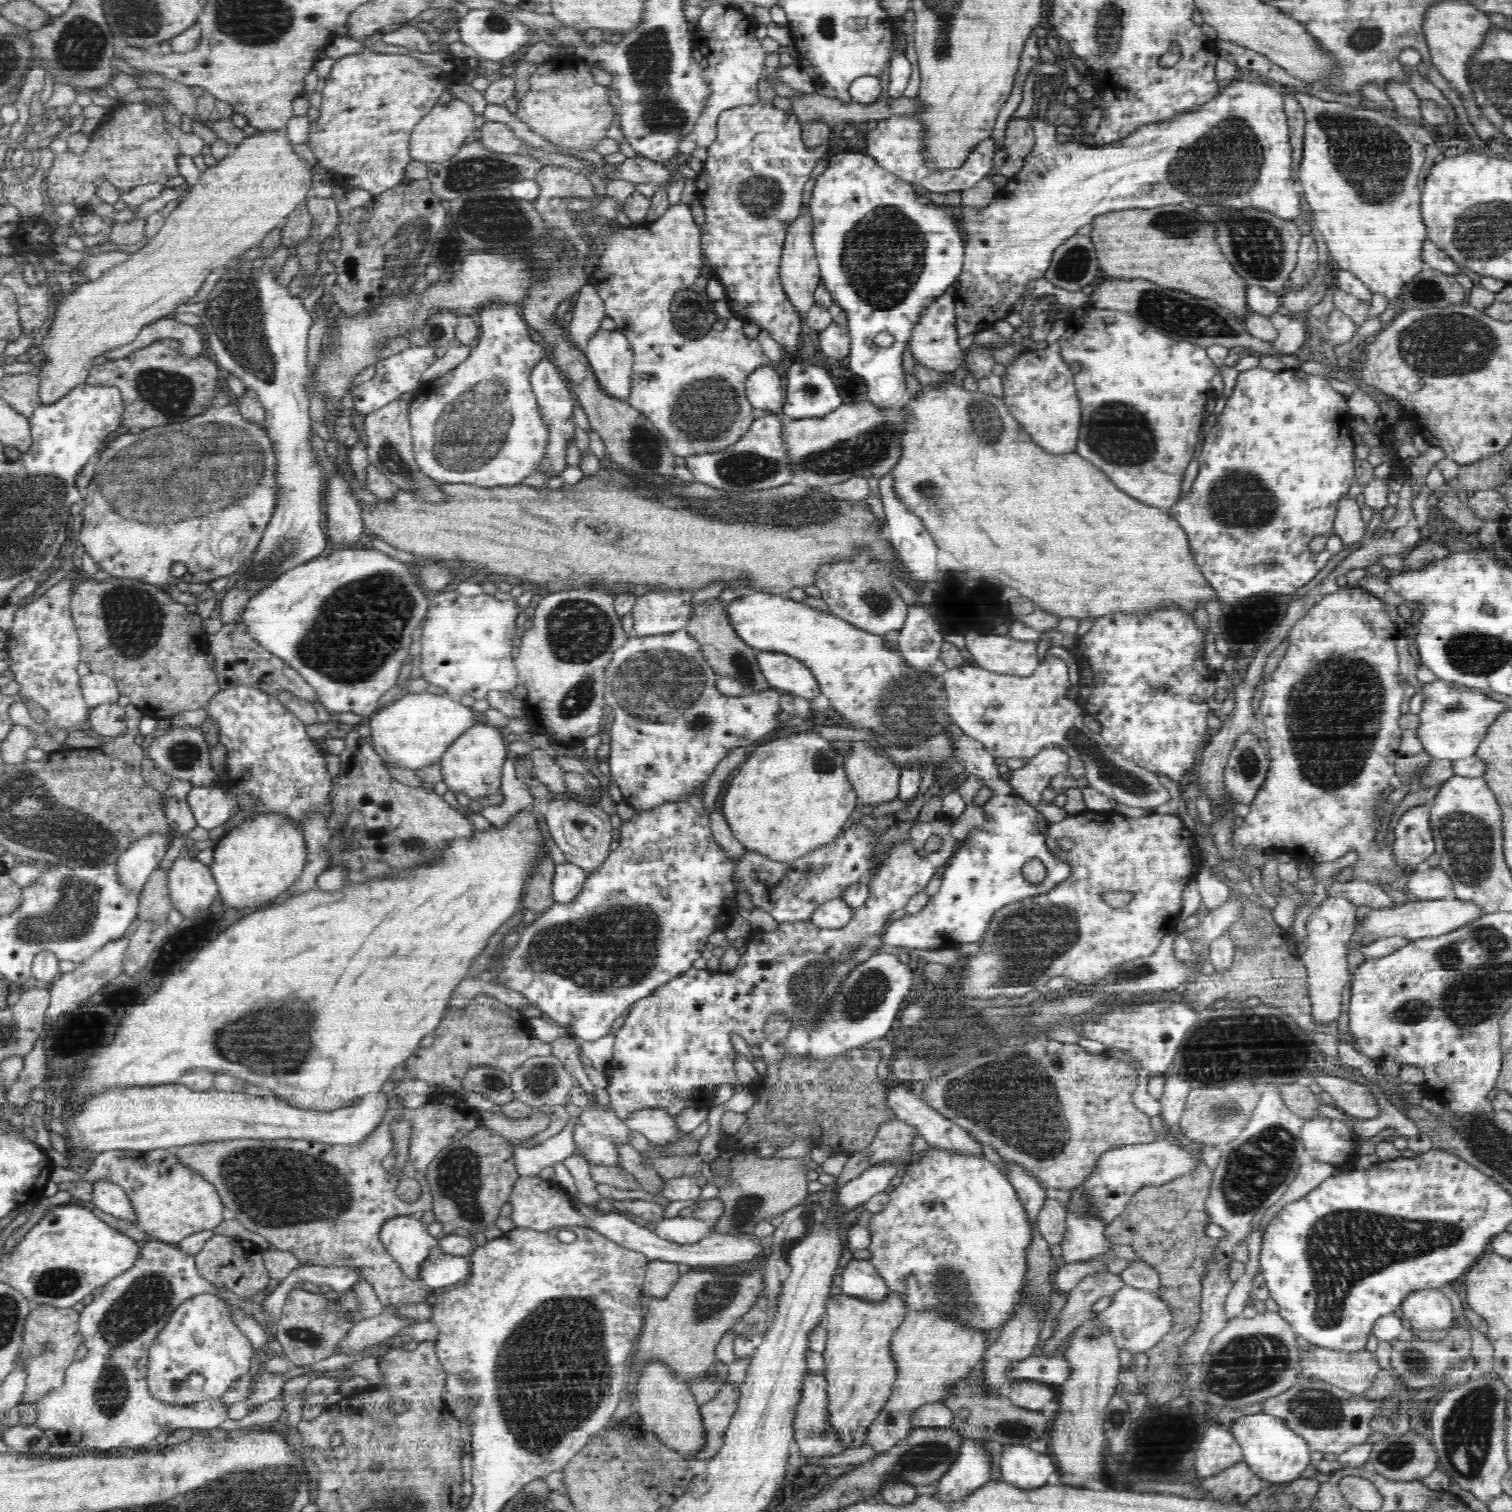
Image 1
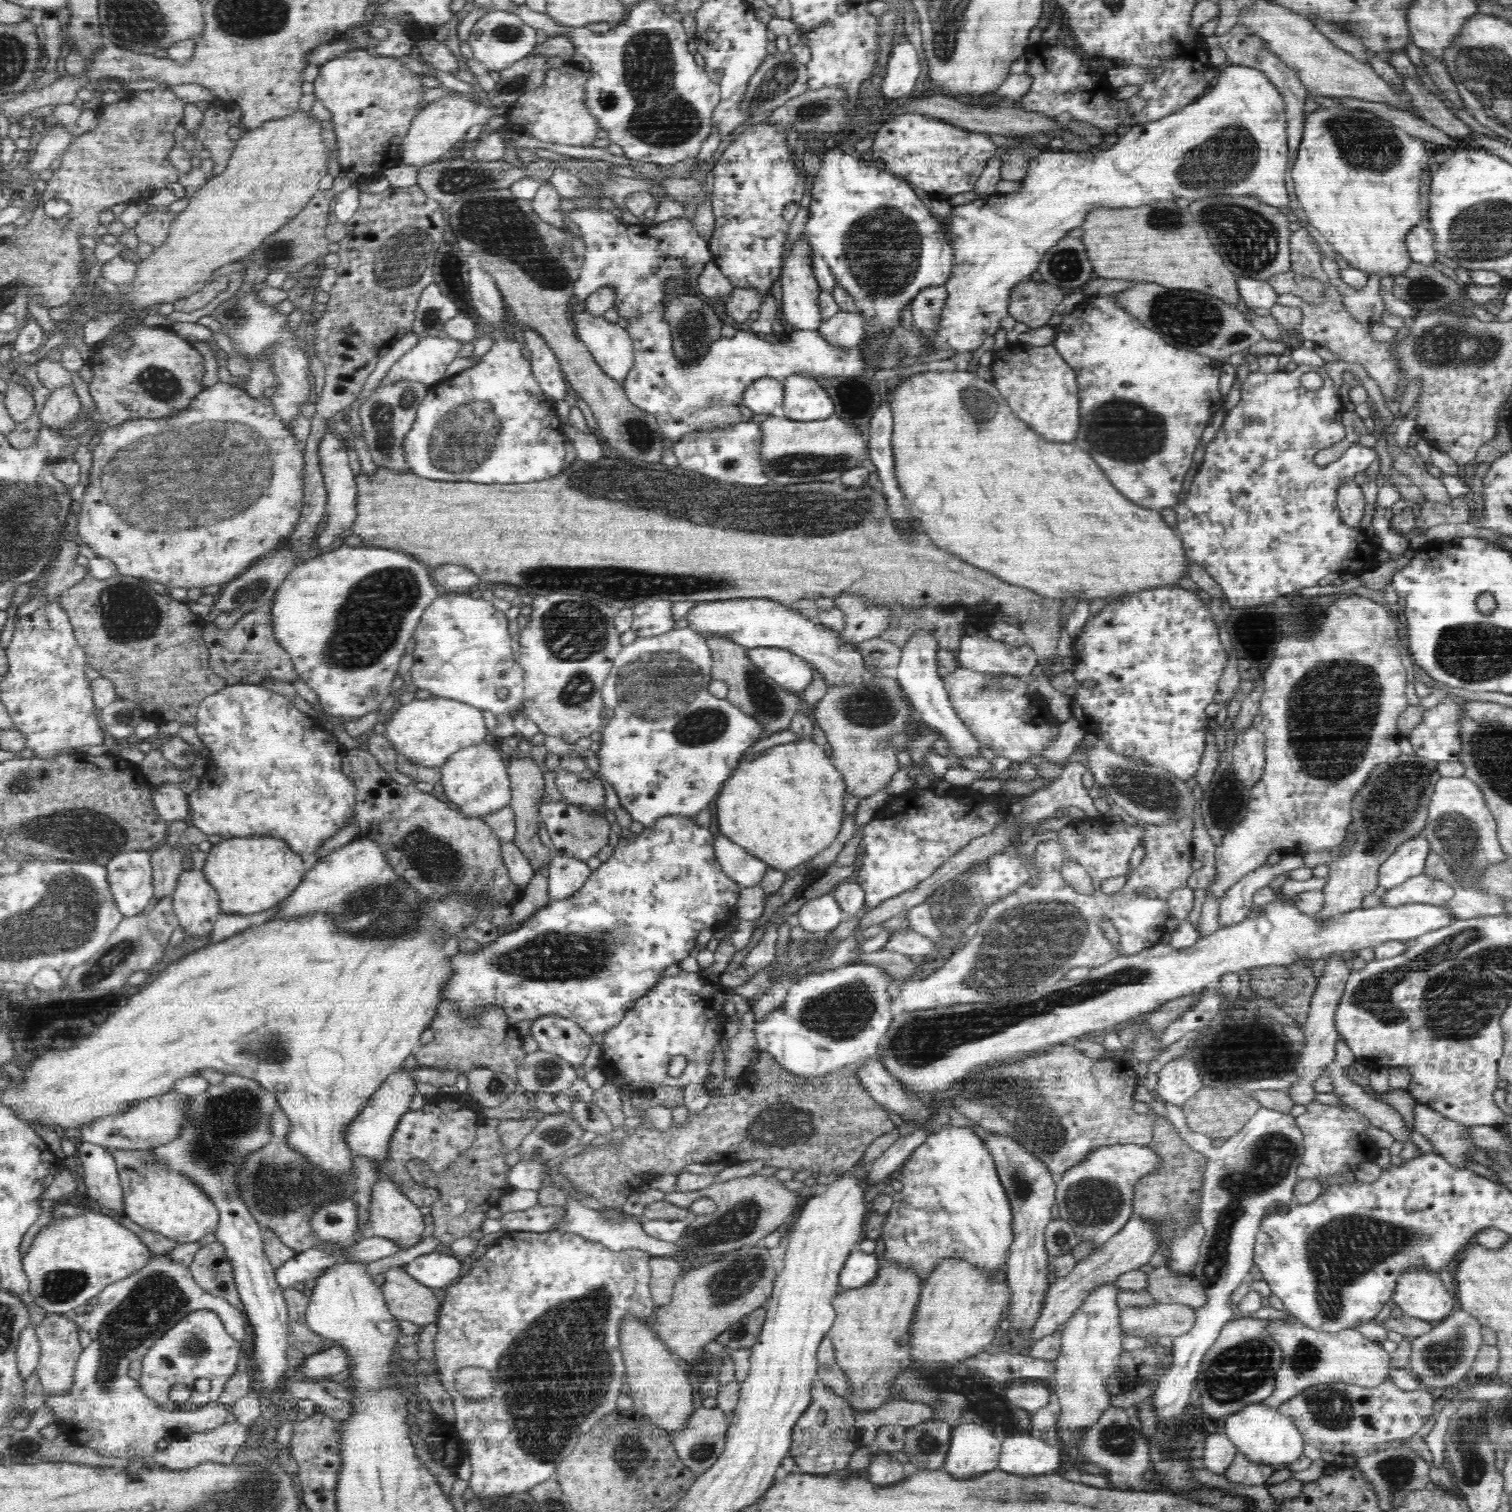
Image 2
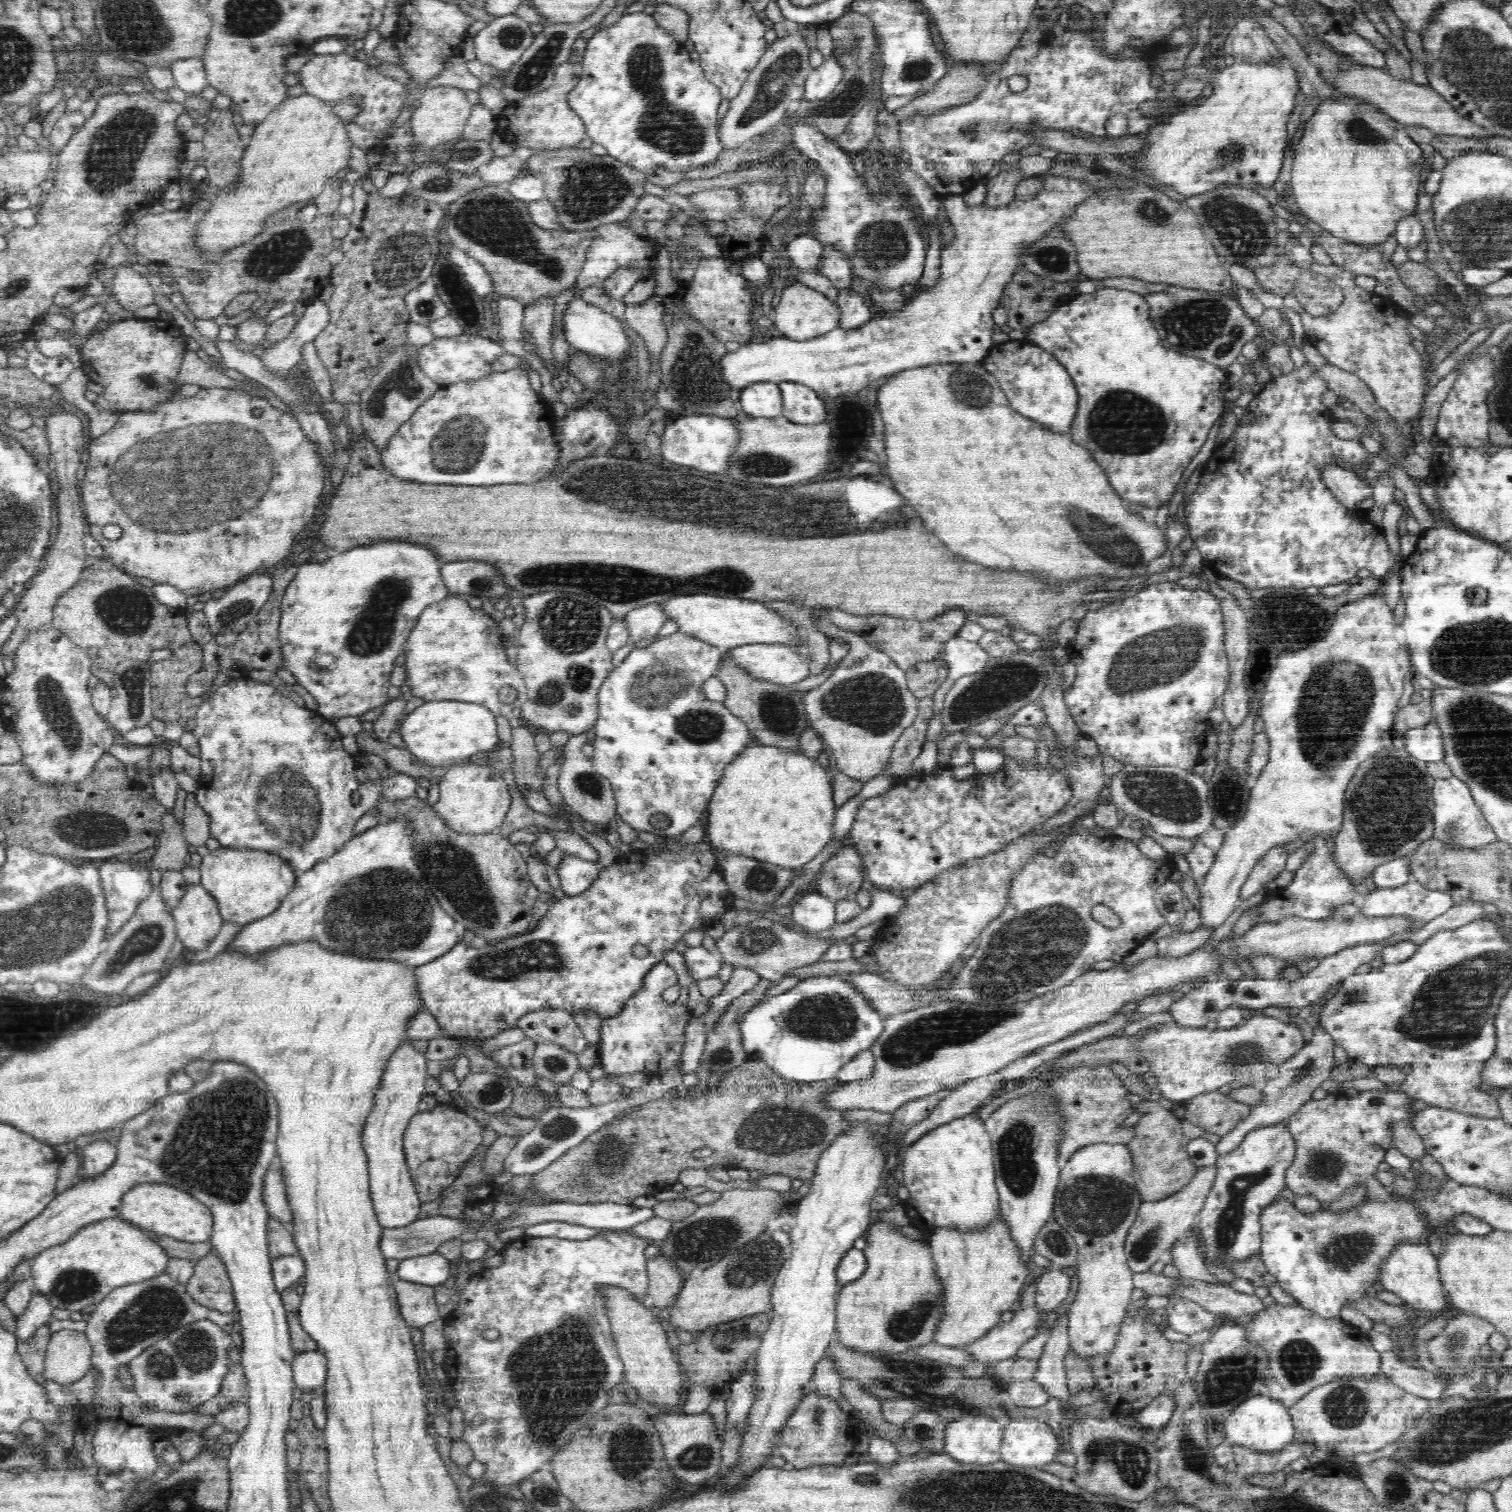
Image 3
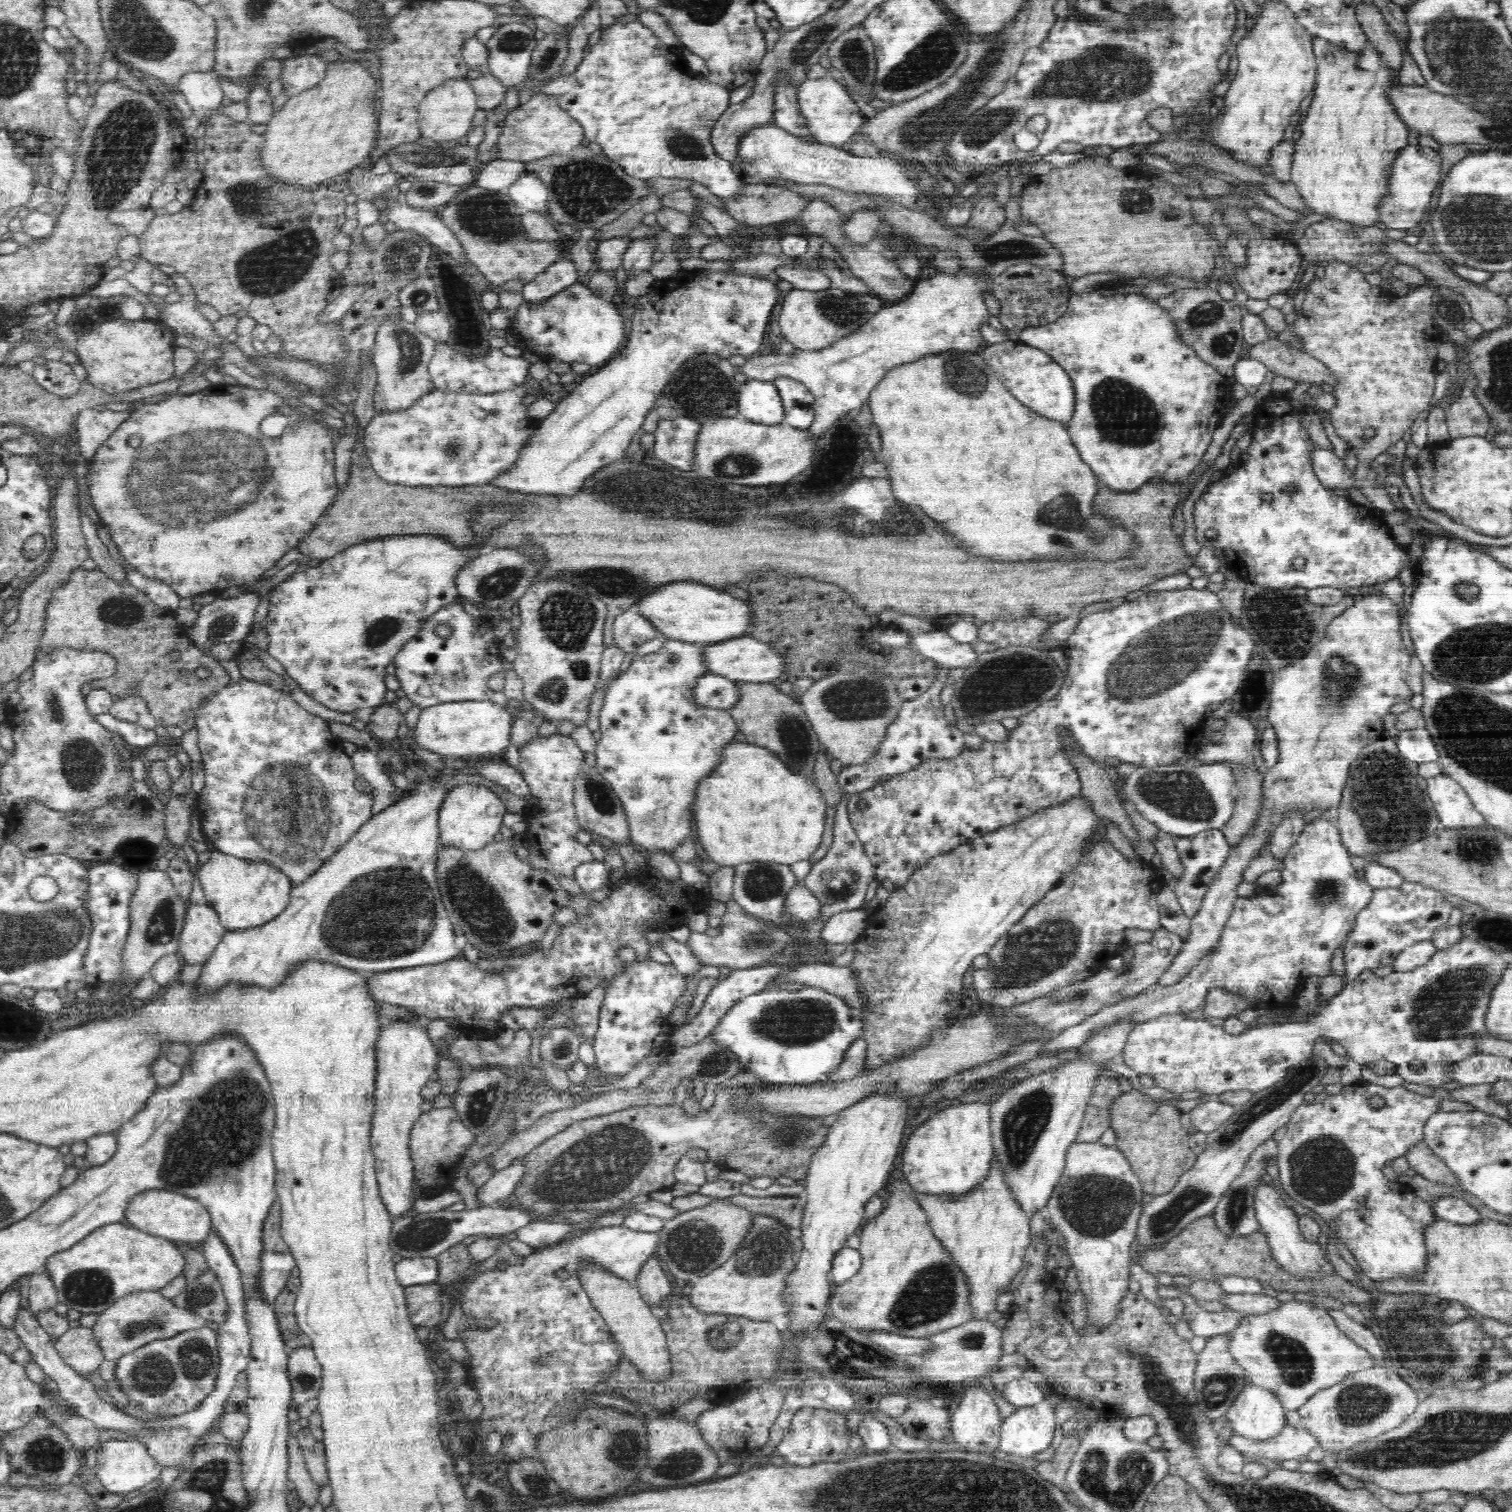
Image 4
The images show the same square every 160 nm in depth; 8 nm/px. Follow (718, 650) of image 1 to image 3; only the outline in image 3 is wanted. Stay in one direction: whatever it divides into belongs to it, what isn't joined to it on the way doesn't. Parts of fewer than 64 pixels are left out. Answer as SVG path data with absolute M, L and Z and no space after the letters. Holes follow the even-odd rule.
M725 651L716 676L720 677L727 688L725 707L747 724L751 736L757 738L761 745L800 749L800 734L810 727L805 704L801 699L802 693L750 676L739 664L731 660L731 655Z

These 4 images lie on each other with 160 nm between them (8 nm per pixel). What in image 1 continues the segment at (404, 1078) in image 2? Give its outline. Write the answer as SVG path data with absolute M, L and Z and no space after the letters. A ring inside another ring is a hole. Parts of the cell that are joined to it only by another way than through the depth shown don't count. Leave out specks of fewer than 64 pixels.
M171 1083L154 1087L131 1087L131 1088L118 1088L108 1089L104 1093L97 1094L96 1097L88 1099L88 1102L84 1104L84 1110L74 1116L68 1124L68 1132L70 1132L70 1142L72 1142L72 1150L90 1150L90 1152L106 1152L106 1151L148 1151L154 1149L169 1149L173 1150L178 1146L184 1146L186 1144L192 1144L196 1142L208 1142L216 1140L234 1140L234 1139L306 1139L310 1142L326 1143L326 1144L360 1144L366 1136L370 1136L376 1126L382 1122L382 1116L386 1114L388 1110L388 1097L393 1093L376 1092L365 1095L364 1097L357 1099L353 1104L345 1105L344 1108L338 1108L338 1110L328 1110L328 1112L320 1112L312 1108L296 1108L295 1105L288 1104L283 1099L277 1097L260 1097L246 1095L243 1092L225 1092L218 1091L214 1088L196 1091L190 1089L182 1084Z

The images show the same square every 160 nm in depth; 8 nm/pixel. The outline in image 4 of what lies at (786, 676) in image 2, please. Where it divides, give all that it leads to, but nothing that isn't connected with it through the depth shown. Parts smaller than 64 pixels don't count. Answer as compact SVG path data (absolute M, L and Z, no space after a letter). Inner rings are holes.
M742 635L739 638L725 640L722 643L704 643L703 664L707 672L725 676L733 681L746 683L777 683L786 671L786 660L769 644L754 640L751 636Z

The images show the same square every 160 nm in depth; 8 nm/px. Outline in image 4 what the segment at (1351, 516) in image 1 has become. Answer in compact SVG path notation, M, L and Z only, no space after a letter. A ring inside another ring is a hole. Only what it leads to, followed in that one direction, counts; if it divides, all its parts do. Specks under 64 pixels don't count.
M1316 447L1311 452L1312 467L1319 482L1328 490L1342 489L1358 491L1354 474L1345 466L1345 462L1334 454L1333 449Z

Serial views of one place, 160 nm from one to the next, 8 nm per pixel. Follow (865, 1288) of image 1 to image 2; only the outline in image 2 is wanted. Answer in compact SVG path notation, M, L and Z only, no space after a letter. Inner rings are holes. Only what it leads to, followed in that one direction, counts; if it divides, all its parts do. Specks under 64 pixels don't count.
M853 1250L839 1276L841 1290L865 1287L877 1278L879 1262L876 1254Z

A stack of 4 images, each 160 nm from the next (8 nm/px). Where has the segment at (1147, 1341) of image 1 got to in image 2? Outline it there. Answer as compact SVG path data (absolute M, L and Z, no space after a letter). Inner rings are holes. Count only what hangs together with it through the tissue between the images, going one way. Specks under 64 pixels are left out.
M1183 1304L1133 1305L1120 1310L1120 1328L1127 1335L1145 1339L1185 1335L1196 1322L1196 1310Z

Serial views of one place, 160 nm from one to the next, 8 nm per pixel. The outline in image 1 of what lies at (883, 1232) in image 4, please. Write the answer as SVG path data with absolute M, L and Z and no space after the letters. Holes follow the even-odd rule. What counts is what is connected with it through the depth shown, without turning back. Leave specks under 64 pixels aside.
M890 1291L882 1303L857 1300L856 1297L844 1293L826 1301L825 1314L828 1316L828 1321L825 1323L828 1334L823 1357L828 1400L825 1410L829 1414L830 1430L834 1432L834 1436L837 1436L837 1442L841 1442L842 1448L846 1444L846 1448L857 1449L867 1442L869 1427L880 1414L881 1408L884 1408L884 1404L888 1402L888 1396L892 1394L892 1384L896 1382L896 1361L892 1358L889 1345L894 1331L898 1330L907 1313L904 1299L900 1299L900 1295L896 1295L894 1291Z

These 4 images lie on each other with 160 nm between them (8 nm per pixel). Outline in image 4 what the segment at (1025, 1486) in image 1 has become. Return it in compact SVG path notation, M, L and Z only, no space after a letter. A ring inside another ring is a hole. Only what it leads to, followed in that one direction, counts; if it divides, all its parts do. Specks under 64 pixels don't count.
M1046 1391L1046 1398L1029 1407L1016 1407L1014 1413L1008 1418L1004 1418L1000 1430L999 1451L1008 1455L1014 1455L1023 1458L1034 1458L1049 1448L1056 1432L1057 1418L1055 1417L1055 1409L1050 1392Z

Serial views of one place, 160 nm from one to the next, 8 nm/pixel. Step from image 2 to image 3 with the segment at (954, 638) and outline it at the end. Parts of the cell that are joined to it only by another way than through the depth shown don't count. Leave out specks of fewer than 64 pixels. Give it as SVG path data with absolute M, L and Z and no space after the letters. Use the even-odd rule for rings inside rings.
M956 609L924 621L891 617L888 615L867 615L866 617L867 625L860 633L856 634L861 634L870 646L872 646L870 640L880 642L882 647L876 649L884 651L904 672L915 664L939 658L945 642L956 636L957 632L967 621L967 613Z

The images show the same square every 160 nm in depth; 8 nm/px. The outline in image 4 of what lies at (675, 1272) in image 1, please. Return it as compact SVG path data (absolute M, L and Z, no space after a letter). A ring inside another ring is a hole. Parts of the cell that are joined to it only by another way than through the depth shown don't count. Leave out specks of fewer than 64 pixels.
M652 1255L643 1267L639 1275L633 1280L641 1297L650 1305L662 1305L675 1294L676 1286L668 1281L664 1271L660 1267L660 1260Z

